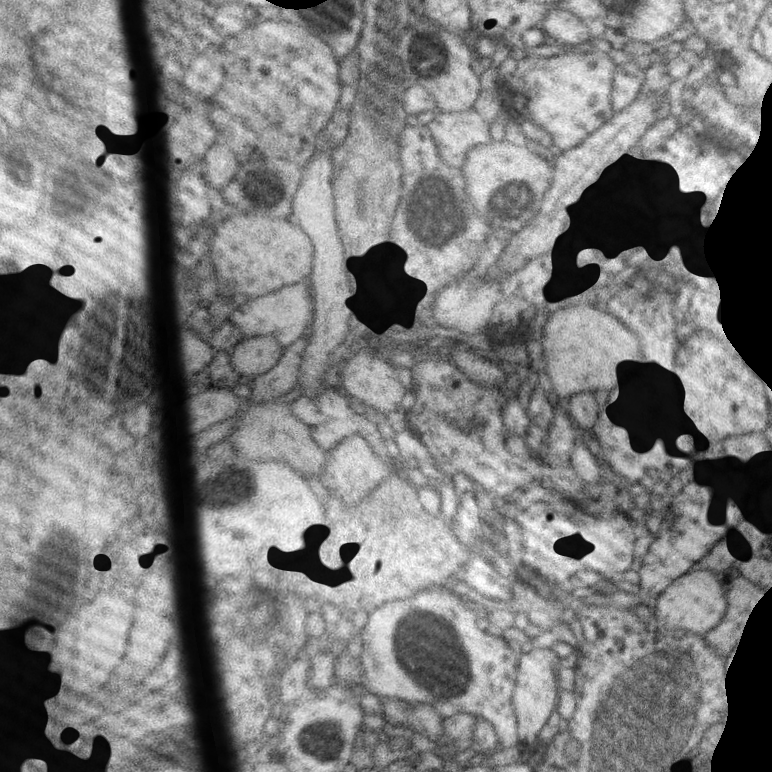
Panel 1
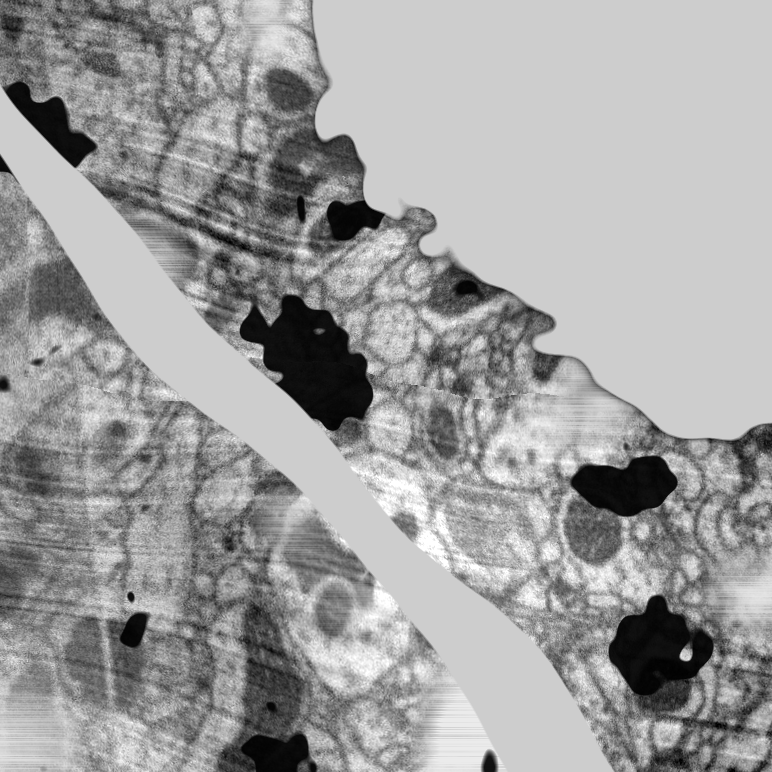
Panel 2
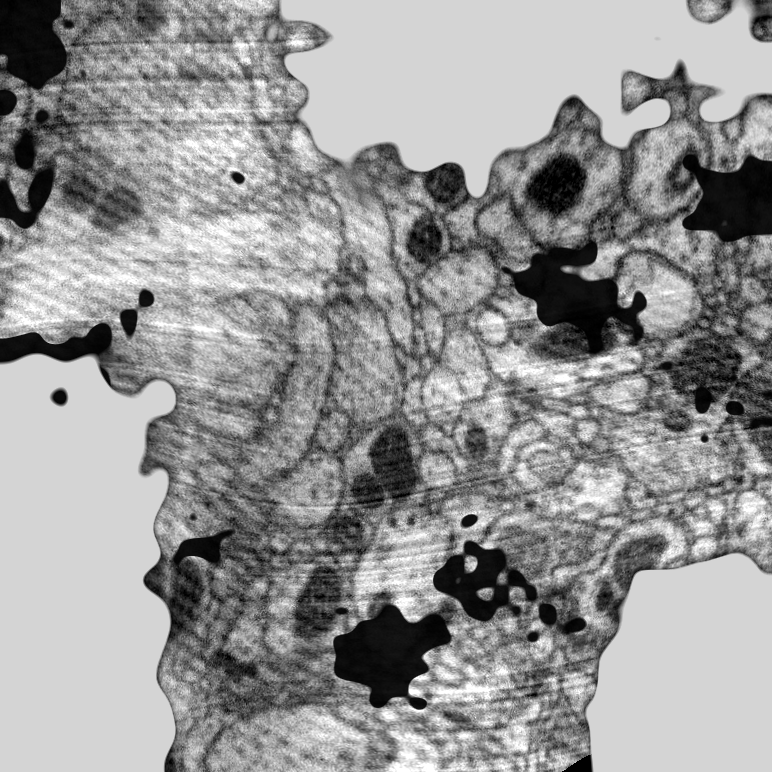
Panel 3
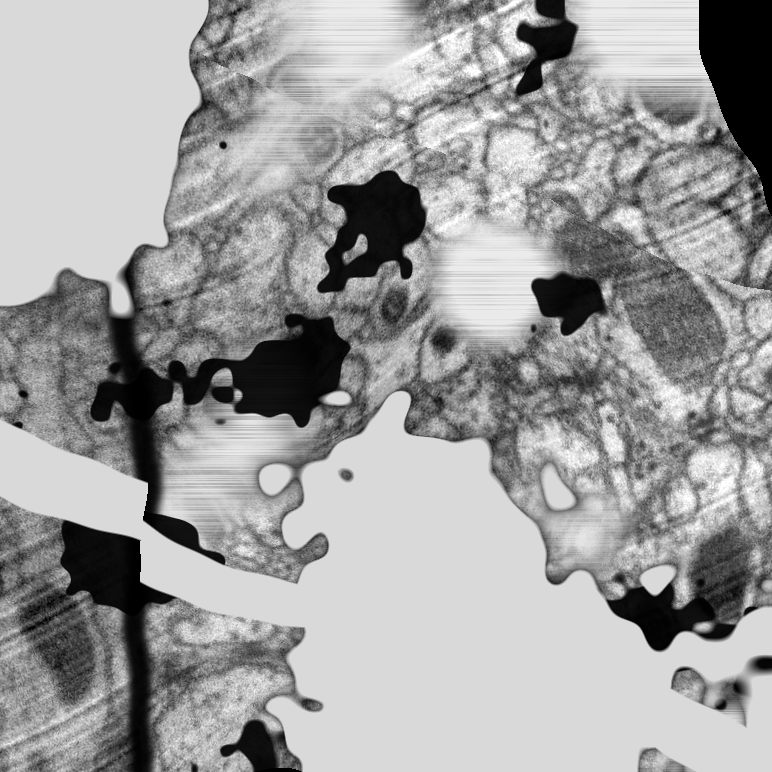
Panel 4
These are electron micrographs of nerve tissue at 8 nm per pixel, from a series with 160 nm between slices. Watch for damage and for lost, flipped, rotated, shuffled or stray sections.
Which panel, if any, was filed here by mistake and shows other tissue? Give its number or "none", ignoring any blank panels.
none

